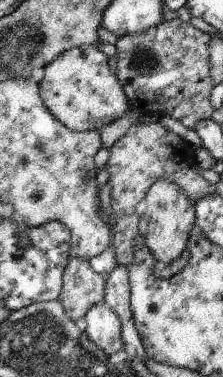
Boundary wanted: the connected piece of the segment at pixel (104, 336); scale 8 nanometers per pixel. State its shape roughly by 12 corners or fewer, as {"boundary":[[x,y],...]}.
{"boundary":[[105,302],[88,309],[84,336],[110,357],[125,347]]}

